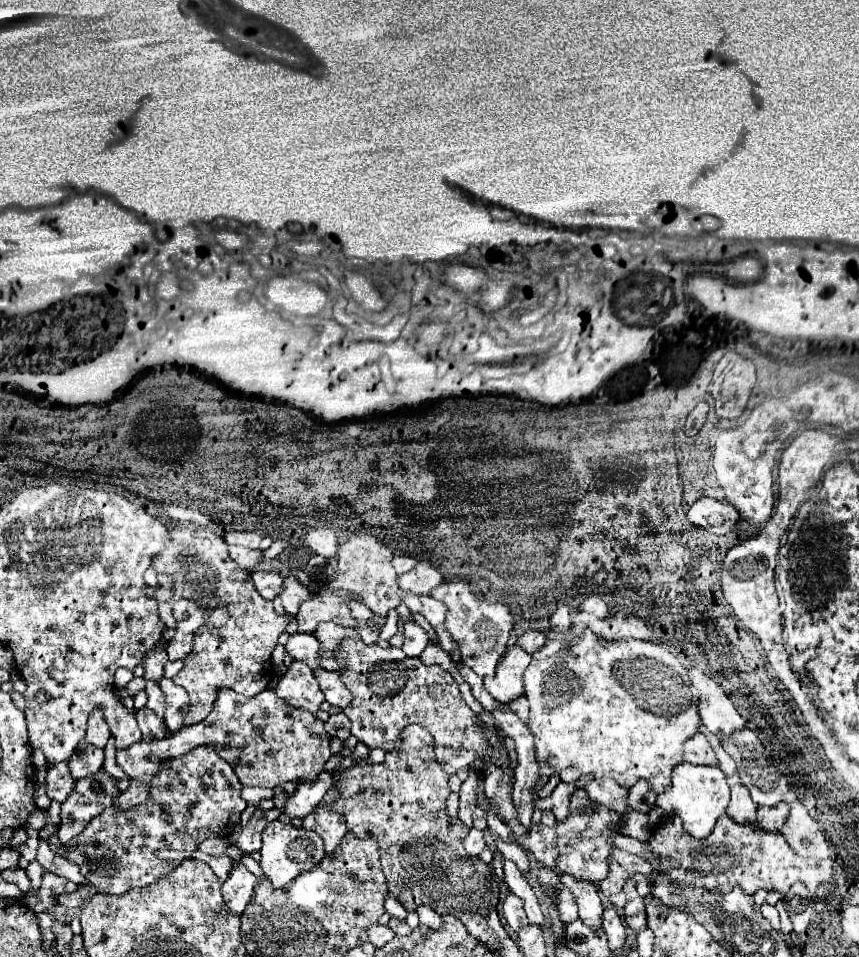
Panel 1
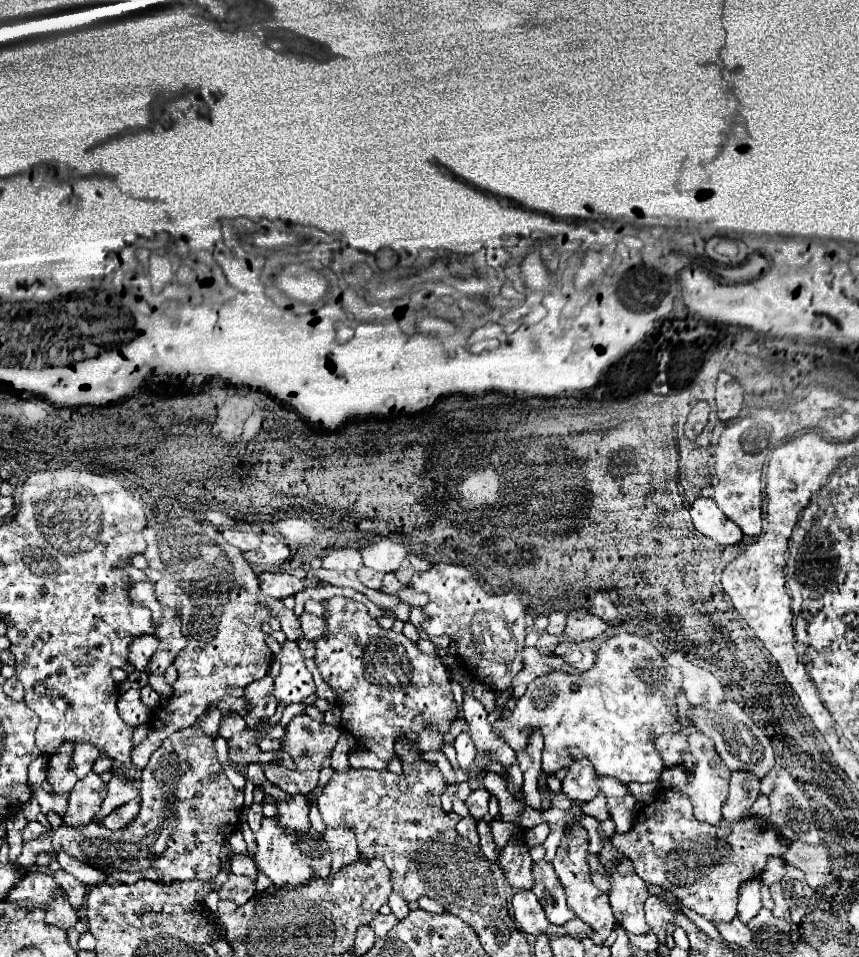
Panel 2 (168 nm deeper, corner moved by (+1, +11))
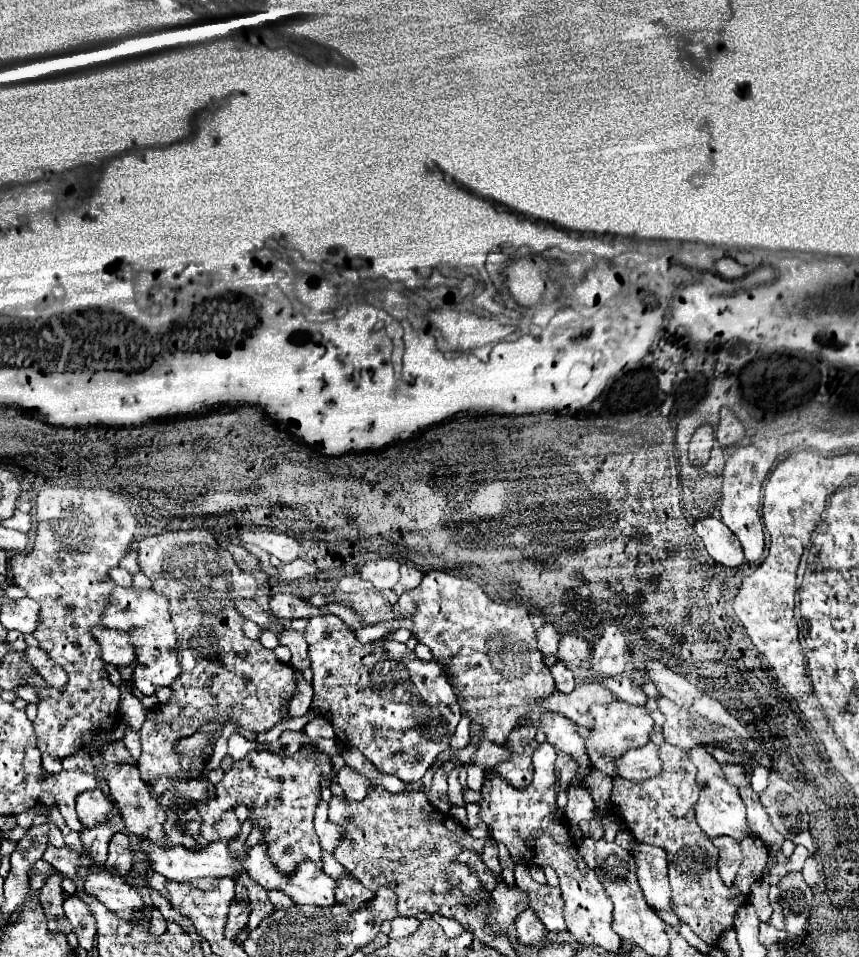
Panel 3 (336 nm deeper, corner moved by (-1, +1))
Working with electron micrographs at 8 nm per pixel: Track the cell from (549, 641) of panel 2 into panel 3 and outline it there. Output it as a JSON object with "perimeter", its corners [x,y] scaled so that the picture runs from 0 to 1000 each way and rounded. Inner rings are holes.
{"perimeter":[[[647,692],[647,694],[640,698],[640,702],[643,702],[643,706],[645,706],[647,717],[650,717],[652,723],[657,723],[657,725],[666,723],[666,719],[671,717],[671,711],[668,711],[668,704],[666,704],[654,692]]]}

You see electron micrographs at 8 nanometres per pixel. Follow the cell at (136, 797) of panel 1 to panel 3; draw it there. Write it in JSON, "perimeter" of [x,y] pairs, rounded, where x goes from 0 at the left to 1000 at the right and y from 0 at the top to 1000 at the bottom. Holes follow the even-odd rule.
{"perimeter":[[[133,871],[128,878],[128,892],[126,892],[126,907],[130,915],[149,915],[151,907],[154,907],[154,899],[156,899],[156,884],[151,880],[149,874],[144,871]]]}

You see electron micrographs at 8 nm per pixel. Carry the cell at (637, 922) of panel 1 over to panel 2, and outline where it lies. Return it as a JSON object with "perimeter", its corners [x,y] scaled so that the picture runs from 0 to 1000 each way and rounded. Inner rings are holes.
{"perimeter":[[[701,873],[701,878],[702,885],[696,894],[704,912],[710,913],[715,917],[712,930],[710,930],[710,947],[715,951],[715,959],[717,959],[717,963],[724,966],[724,970],[729,974],[733,974],[733,976],[750,976],[750,974],[757,972],[757,968],[750,961],[750,951],[747,951],[752,938],[757,936],[754,928],[752,928],[752,922],[738,911],[735,899],[725,894],[722,889],[710,882],[710,874]]]}

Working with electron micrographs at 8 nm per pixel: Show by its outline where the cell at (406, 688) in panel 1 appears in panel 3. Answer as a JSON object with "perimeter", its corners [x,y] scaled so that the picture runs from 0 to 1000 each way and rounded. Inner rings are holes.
{"perimeter":[[[382,639],[359,648],[354,667],[359,671],[366,700],[363,744],[377,748],[389,759],[393,775],[417,782],[440,807],[463,811],[471,817],[491,815],[503,803],[503,794],[524,780],[524,771],[536,754],[533,734],[515,696],[505,690],[489,690],[482,679],[475,679],[466,671],[438,669],[424,675],[393,644]]]}

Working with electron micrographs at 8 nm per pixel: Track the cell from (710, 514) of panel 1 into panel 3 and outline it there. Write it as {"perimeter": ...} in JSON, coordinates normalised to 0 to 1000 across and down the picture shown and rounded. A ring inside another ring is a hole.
{"perimeter":[[[817,541],[808,550],[810,558],[817,562],[824,579],[841,591],[857,594],[866,587],[866,577],[859,562],[847,554],[847,550],[836,541]]]}

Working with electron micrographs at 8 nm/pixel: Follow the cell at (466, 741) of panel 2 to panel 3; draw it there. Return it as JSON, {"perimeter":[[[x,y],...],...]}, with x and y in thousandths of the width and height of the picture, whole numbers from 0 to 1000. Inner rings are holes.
{"perimeter":[[[547,798],[547,800],[542,800],[542,805],[545,805],[545,823],[549,828],[559,828],[561,821],[563,821],[563,807],[561,807],[561,803],[552,803]]]}

